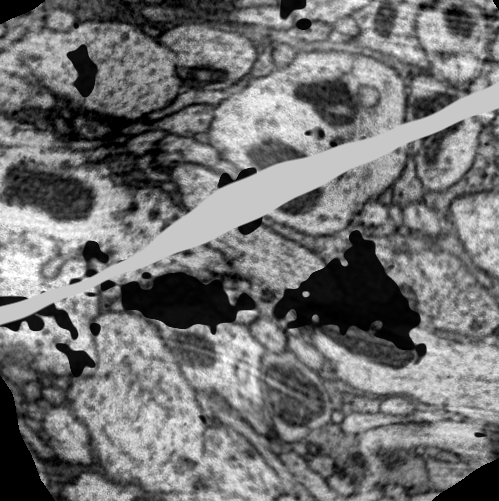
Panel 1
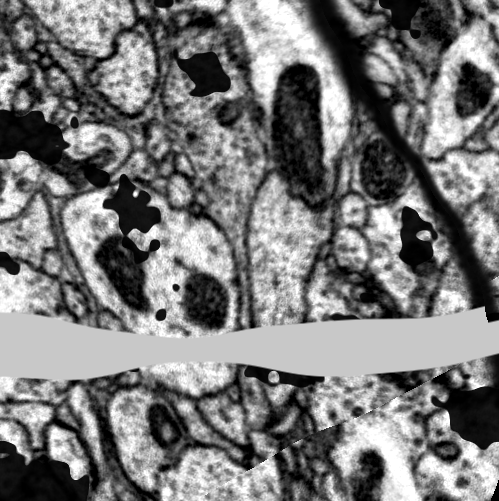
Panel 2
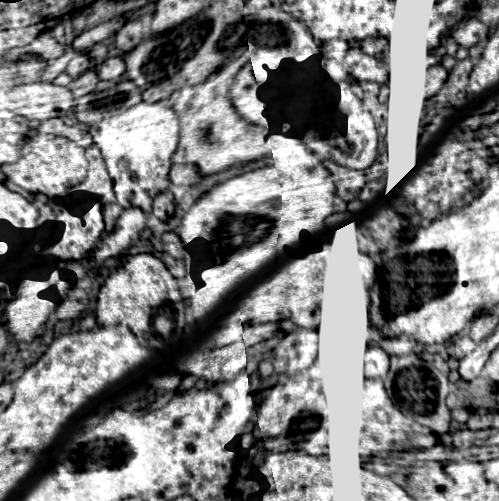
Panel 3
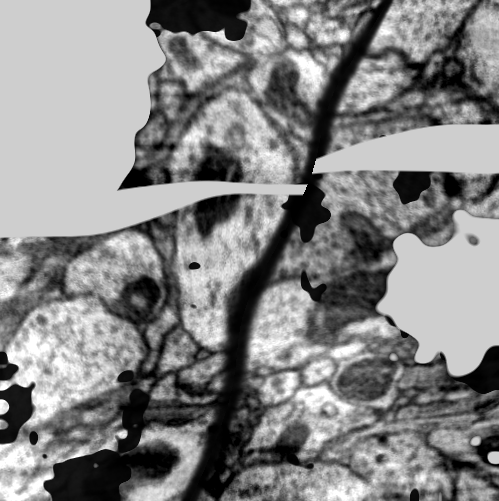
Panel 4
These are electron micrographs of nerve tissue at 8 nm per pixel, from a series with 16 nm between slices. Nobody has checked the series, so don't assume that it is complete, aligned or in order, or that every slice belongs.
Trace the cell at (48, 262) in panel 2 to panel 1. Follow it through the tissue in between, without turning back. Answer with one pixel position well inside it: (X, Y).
(347, 26)

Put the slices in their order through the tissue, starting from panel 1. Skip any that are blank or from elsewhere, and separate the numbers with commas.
1, 4, 3, 2

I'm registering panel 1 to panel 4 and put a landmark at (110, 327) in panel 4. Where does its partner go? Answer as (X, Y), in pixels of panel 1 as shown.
(163, 77)

